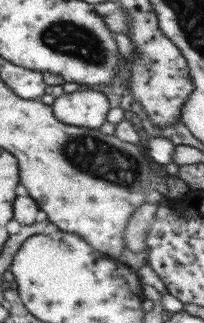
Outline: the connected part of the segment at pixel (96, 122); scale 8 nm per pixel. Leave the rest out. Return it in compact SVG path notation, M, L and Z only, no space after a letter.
M89 89L64 93L55 98L51 108L59 121L88 130L103 126L107 122L107 112L111 110L103 93Z

